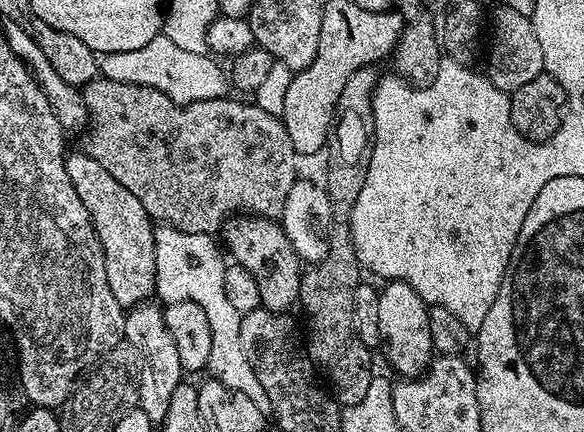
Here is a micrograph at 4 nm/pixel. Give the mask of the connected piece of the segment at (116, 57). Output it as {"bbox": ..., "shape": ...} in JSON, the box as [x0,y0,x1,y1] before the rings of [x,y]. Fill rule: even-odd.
{"bbox":[99,33,231,105],"shape":[[[164,33],[154,37],[143,49],[127,49],[127,53],[107,53],[99,59],[99,75],[103,79],[114,79],[120,83],[134,83],[137,87],[159,89],[182,105],[194,99],[223,99],[230,94],[231,84],[226,72],[209,53],[191,53],[179,49]]]}

